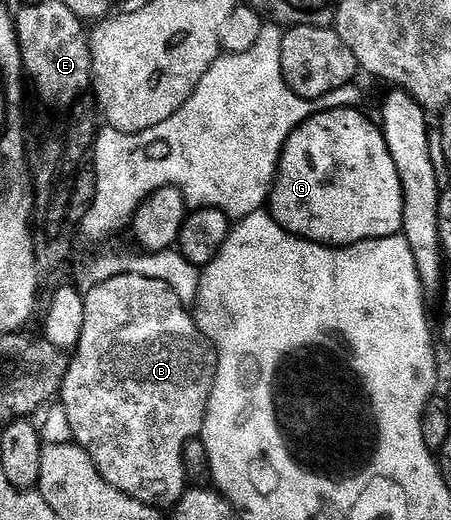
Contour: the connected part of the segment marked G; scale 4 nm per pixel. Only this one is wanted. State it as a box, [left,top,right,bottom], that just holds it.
[269,108,403,247]

